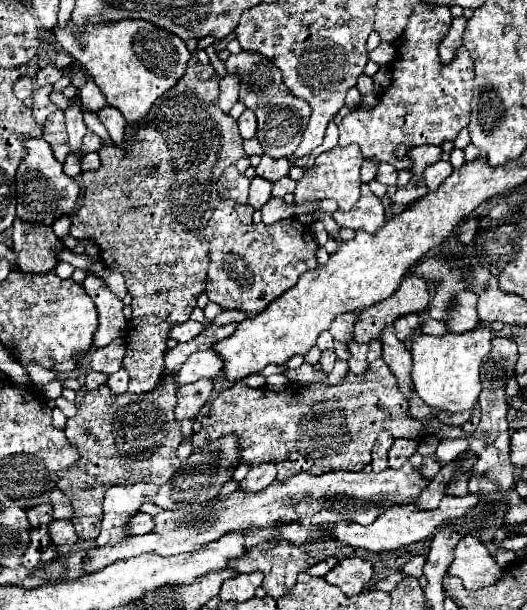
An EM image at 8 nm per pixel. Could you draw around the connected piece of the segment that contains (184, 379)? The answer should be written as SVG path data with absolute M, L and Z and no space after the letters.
M203 350L191 354L179 372L163 374L161 378L171 378L177 386L185 386L201 378L217 378L221 376L221 368L223 368L221 358L213 350Z

